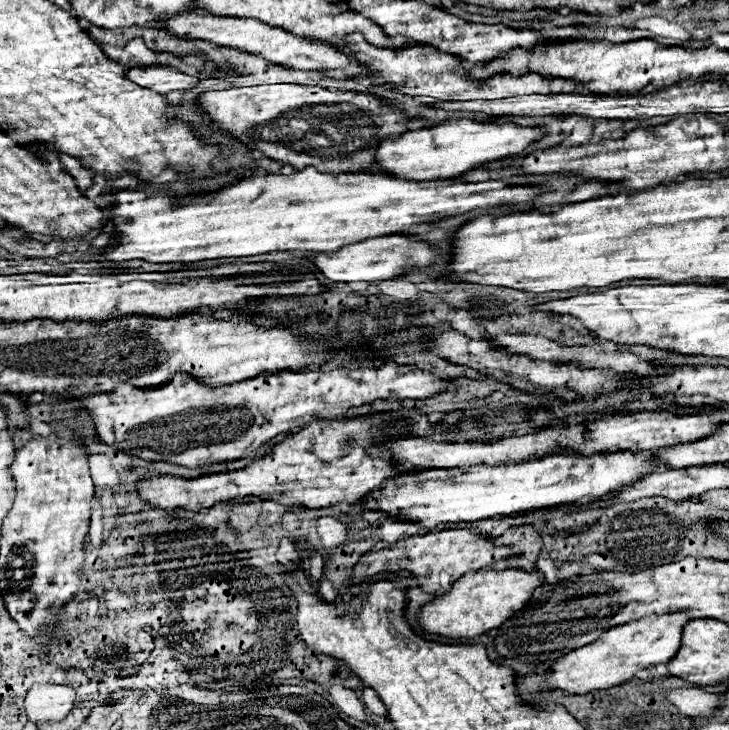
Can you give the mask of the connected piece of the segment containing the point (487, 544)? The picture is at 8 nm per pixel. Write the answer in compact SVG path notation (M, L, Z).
M476 530L430 532L426 536L412 536L406 540L398 540L392 546L388 542L376 542L376 546L358 560L348 584L362 584L364 580L368 580L376 574L406 570L418 578L418 584L424 592L444 594L466 572L484 570L484 568L496 564L498 560L504 560L506 556L510 556L510 552L512 552L512 548L494 546L492 538L486 538L486 536L478 534Z

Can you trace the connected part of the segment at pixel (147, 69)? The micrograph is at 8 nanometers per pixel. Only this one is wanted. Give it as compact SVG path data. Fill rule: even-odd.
M158 64L130 66L124 70L124 76L134 84L140 84L158 94L166 94L170 90L186 90L200 82L196 76L184 74L172 66L158 66Z

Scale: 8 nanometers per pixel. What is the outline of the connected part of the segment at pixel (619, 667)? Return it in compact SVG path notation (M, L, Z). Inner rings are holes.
M674 612L674 614L654 614L634 620L630 624L614 626L600 636L600 640L576 648L574 652L564 654L550 666L548 688L562 690L564 694L588 694L602 688L612 688L624 684L634 678L638 670L656 664L668 664L680 648L680 636L686 620L690 620L690 612Z

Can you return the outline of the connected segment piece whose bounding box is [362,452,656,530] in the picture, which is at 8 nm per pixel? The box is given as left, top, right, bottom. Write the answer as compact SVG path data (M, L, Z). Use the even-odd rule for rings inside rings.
M614 452L614 454L594 454L594 456L578 456L578 454L558 454L546 456L532 462L522 464L502 464L498 468L492 466L474 466L470 470L426 470L418 472L418 476L408 476L406 480L390 480L380 490L368 494L362 502L364 510L384 512L392 518L400 518L406 522L418 522L424 528L432 530L442 522L476 522L484 518L500 518L528 510L540 508L556 508L568 504L586 504L598 500L626 484L632 484L640 476L652 472L656 468L650 452Z

